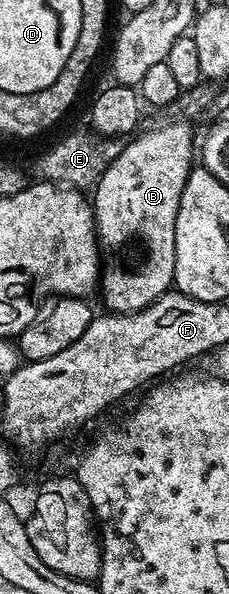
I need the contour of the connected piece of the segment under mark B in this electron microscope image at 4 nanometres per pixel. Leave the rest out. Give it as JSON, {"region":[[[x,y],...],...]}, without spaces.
{"region":[[[186,121],[183,122],[167,122],[144,134],[136,133],[130,139],[132,142],[128,141],[124,145],[117,160],[108,164],[93,187],[95,233],[99,235],[101,251],[98,289],[101,294],[103,290],[103,302],[107,305],[104,307],[112,314],[132,314],[145,309],[162,294],[168,293],[175,281],[177,208],[181,204],[181,192],[185,192],[185,180],[193,168],[194,162],[191,161],[196,161],[197,158],[197,138],[195,142],[189,128],[191,126]]]}

